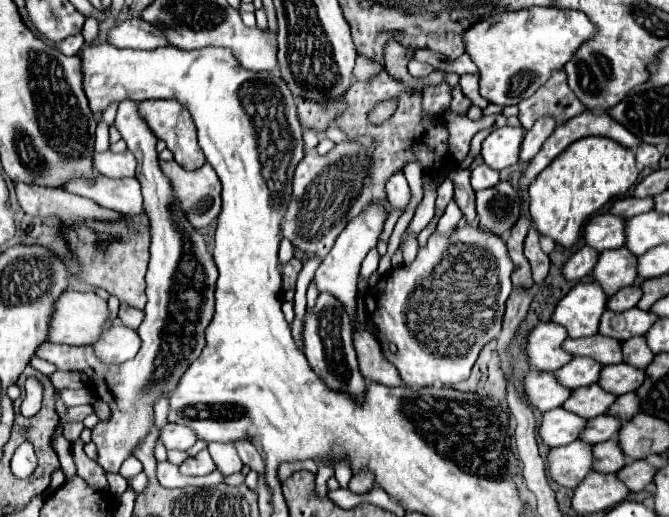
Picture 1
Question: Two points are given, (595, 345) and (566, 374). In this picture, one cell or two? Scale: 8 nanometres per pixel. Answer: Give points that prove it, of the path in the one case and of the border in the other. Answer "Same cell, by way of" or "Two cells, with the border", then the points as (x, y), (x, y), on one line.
Two cells, with the border (575, 357), (587, 356), (590, 358), (594, 358), (594, 360), (597, 360), (599, 363), (604, 364), (604, 366)

